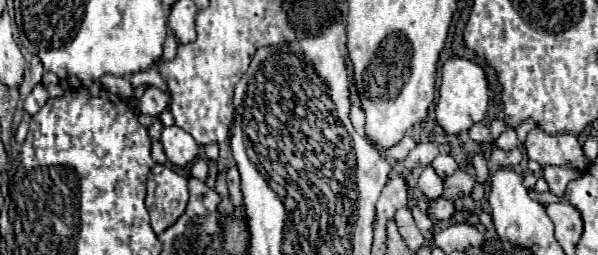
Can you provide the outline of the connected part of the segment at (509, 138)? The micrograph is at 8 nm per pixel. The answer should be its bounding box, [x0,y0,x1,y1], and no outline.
[496,128,518,150]

